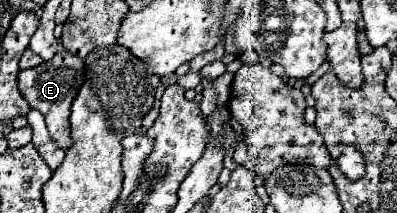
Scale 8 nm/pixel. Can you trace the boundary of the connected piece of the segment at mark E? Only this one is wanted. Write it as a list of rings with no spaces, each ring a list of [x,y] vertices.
[[[60,51],[50,61],[44,61],[38,67],[24,69],[18,73],[18,89],[22,97],[30,103],[32,109],[38,109],[46,117],[48,133],[62,149],[68,149],[72,145],[68,117],[70,117],[70,105],[82,85],[82,75],[84,75],[84,61],[68,51]]]

